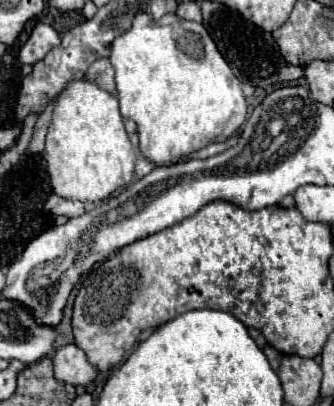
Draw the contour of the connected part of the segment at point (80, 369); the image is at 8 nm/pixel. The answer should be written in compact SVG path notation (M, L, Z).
M64 345L54 355L54 375L62 383L88 385L96 377L96 369L88 363L86 353L76 345Z

